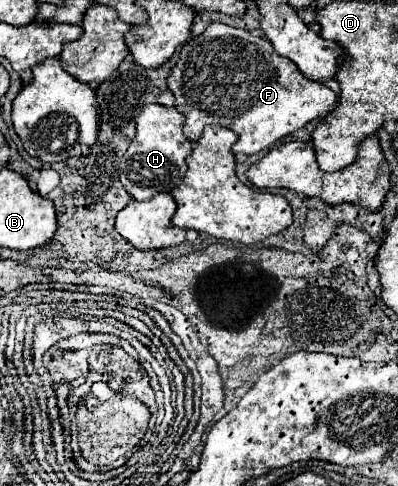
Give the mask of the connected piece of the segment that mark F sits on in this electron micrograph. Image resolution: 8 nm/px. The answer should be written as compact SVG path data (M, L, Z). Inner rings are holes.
M211 23L203 35L191 37L181 53L179 61L173 67L173 73L167 79L169 89L175 95L175 107L185 115L187 123L183 133L189 141L197 141L205 129L205 125L221 125L231 129L237 135L237 143L233 145L233 153L253 155L273 147L279 139L305 129L311 121L325 117L337 107L337 95L325 87L323 83L307 81L301 71L293 65L293 61L277 55L273 45L263 37L255 37L249 31L235 29L223 23Z

